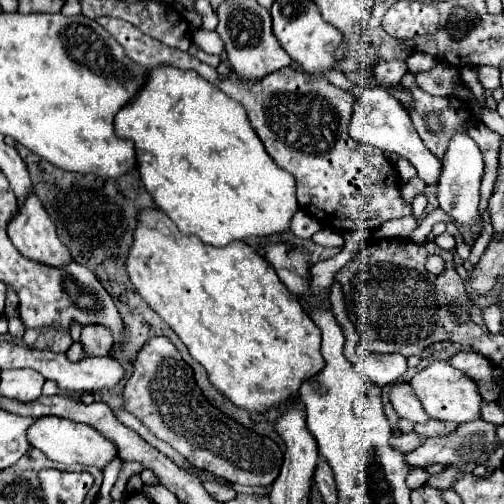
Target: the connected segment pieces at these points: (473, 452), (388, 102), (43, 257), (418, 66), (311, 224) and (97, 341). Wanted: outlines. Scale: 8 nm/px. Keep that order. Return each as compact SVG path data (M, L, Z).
M475 420L475 422L467 422L461 424L457 428L457 432L449 434L449 436L441 436L441 438L427 438L417 450L405 454L405 462L409 464L409 468L427 468L431 464L445 464L445 466L453 466L453 468L461 468L467 464L475 464L483 452L497 440L495 434L495 426L485 422L485 420Z
M355 86L353 94L355 94L355 106L351 118L351 136L363 144L371 144L381 150L395 152L407 158L417 168L417 174L425 184L437 184L441 176L441 162L425 148L403 104L395 96L391 96L387 88L381 86Z
M31 194L19 214L9 224L9 238L15 248L29 260L45 266L69 264L71 252L57 238L57 230L39 198Z
M411 54L405 60L405 64L407 64L407 68L409 68L411 74L417 74L417 72L431 70L437 64L437 60L433 56L429 56L429 54Z
M297 212L295 214L295 218L293 218L293 234L297 236L297 238L303 238L303 240L311 240L311 236L315 234L315 232L319 232L319 222L313 218L313 216L309 216L309 214L305 214L305 212Z
M85 326L81 332L81 346L87 358L91 356L107 356L113 344L111 332L103 326Z

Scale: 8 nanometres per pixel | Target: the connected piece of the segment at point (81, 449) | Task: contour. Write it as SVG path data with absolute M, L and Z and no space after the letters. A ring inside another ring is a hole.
M45 416L35 420L35 424L27 430L27 438L33 444L33 448L41 450L49 460L61 464L83 464L103 470L109 462L113 462L119 456L117 446L109 438L99 434L95 428L57 416Z

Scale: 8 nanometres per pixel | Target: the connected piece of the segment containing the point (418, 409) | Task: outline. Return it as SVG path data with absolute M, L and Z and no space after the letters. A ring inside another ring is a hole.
M409 384L393 386L393 390L389 394L389 400L391 400L395 412L399 414L399 418L407 418L411 422L425 422L425 420L429 420L427 412L423 410L421 402L417 400L417 396L411 390Z

